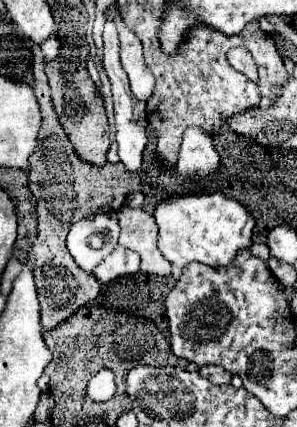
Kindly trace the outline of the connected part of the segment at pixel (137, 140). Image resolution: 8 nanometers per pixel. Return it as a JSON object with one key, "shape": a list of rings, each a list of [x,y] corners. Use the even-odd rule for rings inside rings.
{"shape":[[[107,21],[105,23],[105,29],[103,29],[103,45],[105,45],[105,51],[103,51],[103,67],[107,71],[107,77],[111,81],[111,89],[113,89],[113,105],[115,105],[115,125],[117,125],[117,145],[119,145],[119,159],[123,161],[123,165],[127,167],[127,171],[131,173],[137,173],[139,167],[141,167],[141,153],[145,149],[145,143],[147,143],[147,135],[145,135],[145,129],[139,123],[141,117],[145,117],[145,103],[135,99],[131,95],[131,89],[129,89],[129,79],[127,79],[127,73],[123,71],[123,65],[119,61],[119,39],[117,39],[117,27],[113,27],[115,23],[113,21]]]}

